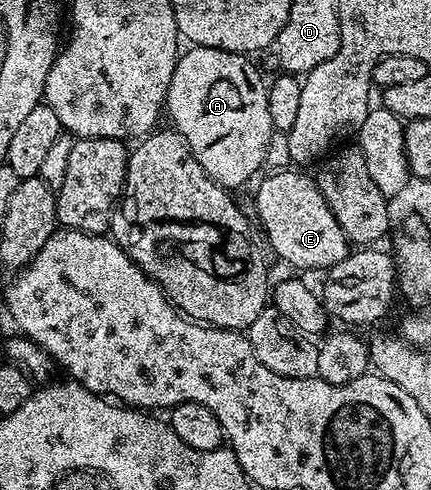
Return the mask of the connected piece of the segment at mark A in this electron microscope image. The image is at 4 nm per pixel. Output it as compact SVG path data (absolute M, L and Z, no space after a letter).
M191 46L175 61L173 78L169 82L166 115L171 115L174 131L180 132L191 147L192 154L201 162L205 174L218 184L232 186L256 179L255 171L266 165L266 152L273 131L267 101L268 81L254 59L241 52L230 52L220 48Z

